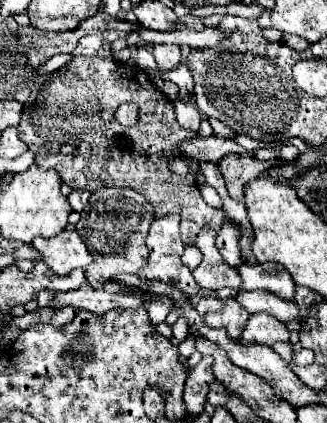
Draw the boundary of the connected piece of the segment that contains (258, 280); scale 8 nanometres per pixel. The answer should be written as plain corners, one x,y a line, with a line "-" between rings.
240,263
236,271
240,273
244,291
266,289
292,301
292,291
294,291
292,277
282,267
276,267
276,263
260,263
254,267
248,263

